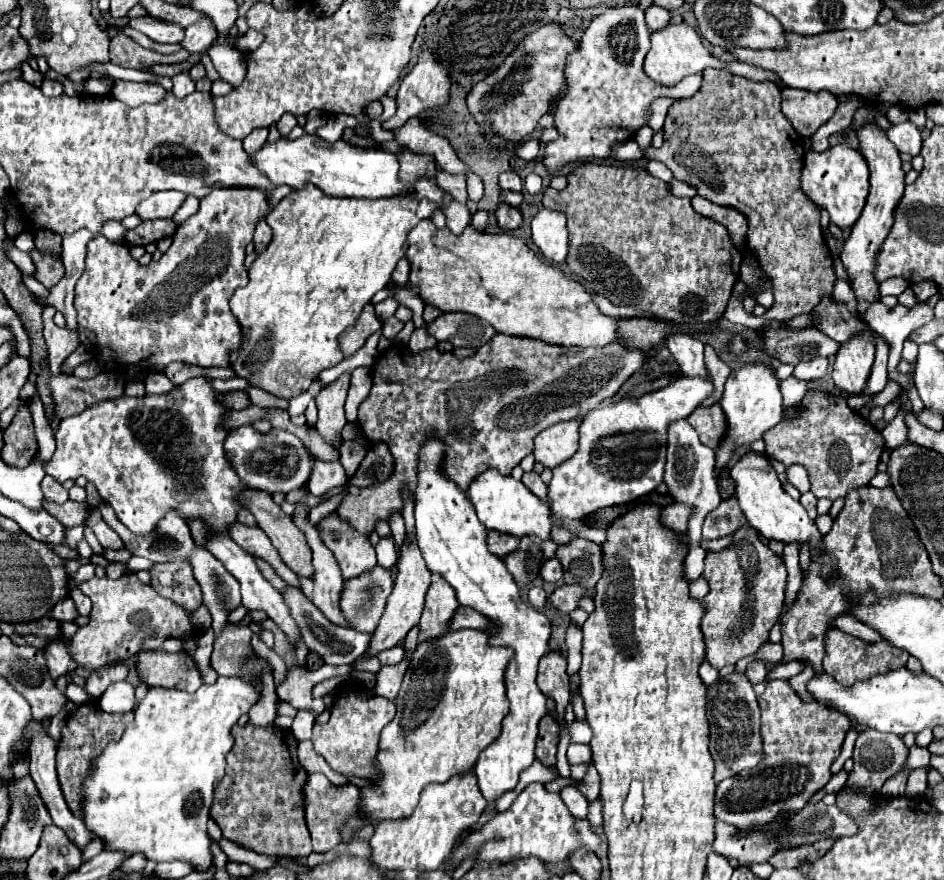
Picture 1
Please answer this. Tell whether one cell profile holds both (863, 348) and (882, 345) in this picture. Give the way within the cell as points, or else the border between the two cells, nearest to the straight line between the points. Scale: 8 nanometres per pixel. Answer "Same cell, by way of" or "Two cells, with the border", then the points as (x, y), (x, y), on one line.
Two cells, with the border (862, 394), (864, 389), (866, 389), (866, 385), (868, 383), (871, 369), (875, 360), (874, 341)

